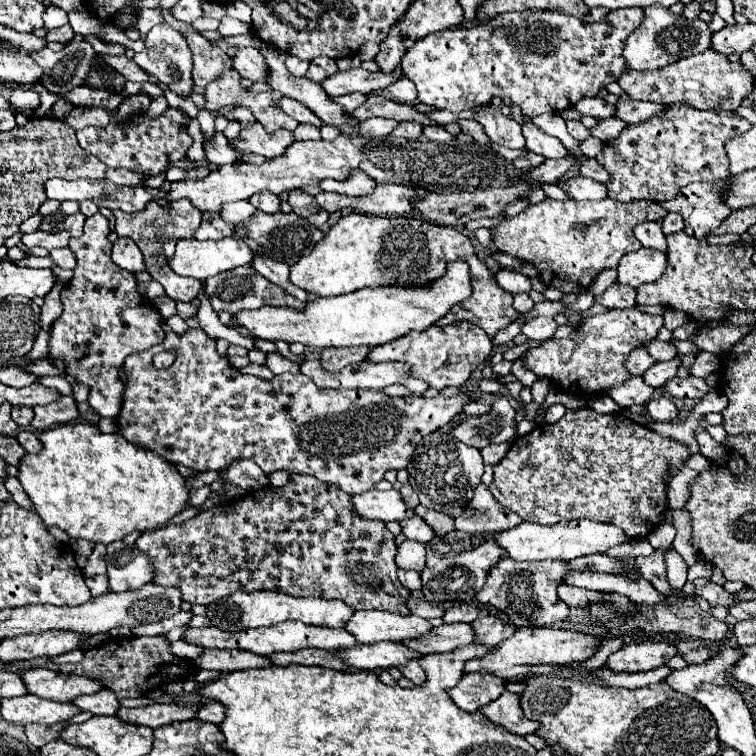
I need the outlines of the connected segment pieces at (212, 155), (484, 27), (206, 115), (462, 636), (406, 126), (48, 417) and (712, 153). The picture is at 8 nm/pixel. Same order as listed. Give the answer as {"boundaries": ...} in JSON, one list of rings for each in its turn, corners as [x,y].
{"boundaries":[[[[214,134],[214,138],[206,140],[204,152],[206,152],[208,162],[218,164],[218,166],[234,164],[238,160],[238,152],[230,146],[230,142],[228,142],[228,138],[224,134]]],[[[622,8],[608,12],[602,22],[594,24],[586,24],[574,16],[554,10],[504,12],[474,28],[450,28],[416,40],[404,54],[400,68],[402,74],[416,84],[418,100],[440,110],[462,112],[488,104],[492,98],[510,98],[512,104],[520,106],[522,114],[526,114],[528,118],[546,112],[558,114],[566,108],[572,108],[582,98],[596,96],[596,92],[600,88],[606,88],[610,82],[618,82],[618,78],[628,70],[628,64],[622,56],[624,42],[642,24],[642,18],[644,12],[640,8]]],[[[202,108],[199,109],[199,113],[196,118],[200,123],[201,131],[208,137],[211,137],[215,132],[214,118],[212,116],[212,113],[205,108]]],[[[444,624],[440,628],[432,628],[428,640],[416,640],[416,644],[410,644],[410,648],[416,648],[424,654],[452,652],[456,648],[474,644],[474,640],[476,634],[472,632],[470,624]]],[[[400,122],[400,128],[396,128],[394,136],[404,138],[404,140],[422,140],[424,126],[416,122]]],[[[62,396],[56,404],[46,404],[46,406],[36,406],[34,408],[34,418],[30,422],[30,428],[36,432],[42,432],[54,424],[64,424],[72,422],[80,416],[74,398]]],[[[670,104],[668,112],[664,116],[658,116],[656,120],[648,120],[644,124],[626,126],[626,130],[612,142],[606,142],[602,146],[602,152],[596,156],[596,160],[610,172],[612,182],[608,184],[608,196],[612,200],[672,200],[678,190],[692,182],[708,182],[726,178],[728,172],[728,156],[726,156],[726,140],[738,134],[748,132],[750,122],[738,116],[736,112],[724,112],[724,110],[696,110],[688,104]]]]}

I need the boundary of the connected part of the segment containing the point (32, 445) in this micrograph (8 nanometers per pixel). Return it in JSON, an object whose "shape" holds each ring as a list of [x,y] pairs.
{"shape":[[[20,430],[16,438],[18,438],[18,442],[24,446],[24,450],[30,452],[30,454],[38,454],[38,452],[42,450],[42,442],[40,442],[40,438],[36,436],[36,432],[32,432],[32,430]]]}

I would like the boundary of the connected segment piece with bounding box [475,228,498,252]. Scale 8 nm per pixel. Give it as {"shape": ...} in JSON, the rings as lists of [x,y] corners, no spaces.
{"shape":[[[479,228],[475,231],[475,236],[479,243],[492,252],[498,252],[494,242],[491,239],[490,231],[486,228]]]}

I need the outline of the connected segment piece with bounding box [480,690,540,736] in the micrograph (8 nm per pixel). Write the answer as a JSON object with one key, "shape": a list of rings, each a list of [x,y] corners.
{"shape":[[[508,690],[498,700],[484,706],[480,712],[490,722],[506,728],[512,734],[526,736],[526,734],[534,734],[540,728],[540,724],[536,724],[532,720],[526,720],[526,716],[520,708],[520,694],[514,694],[514,692],[508,692]]]}

